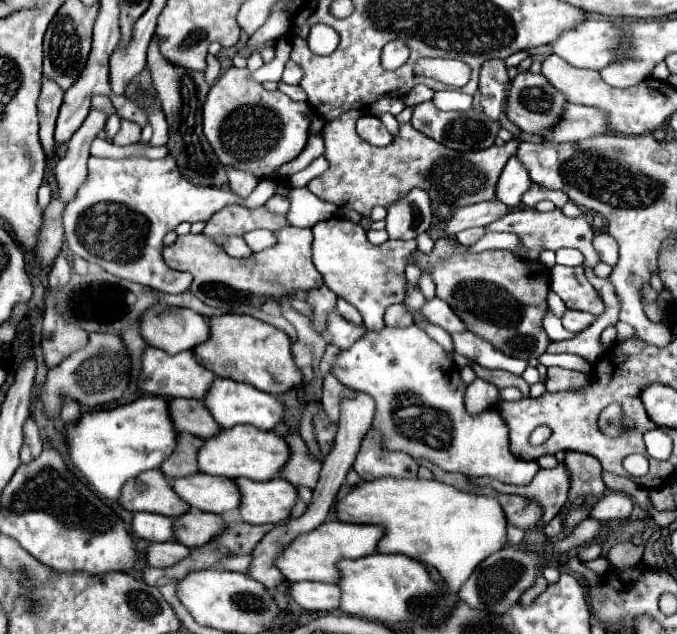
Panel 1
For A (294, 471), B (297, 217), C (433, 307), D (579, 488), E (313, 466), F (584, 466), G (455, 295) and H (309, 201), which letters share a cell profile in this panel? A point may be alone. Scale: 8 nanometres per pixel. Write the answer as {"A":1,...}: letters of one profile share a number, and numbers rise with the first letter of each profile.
{"A":1,"B":2,"C":3,"D":4,"E":1,"F":4,"G":5,"H":2}

